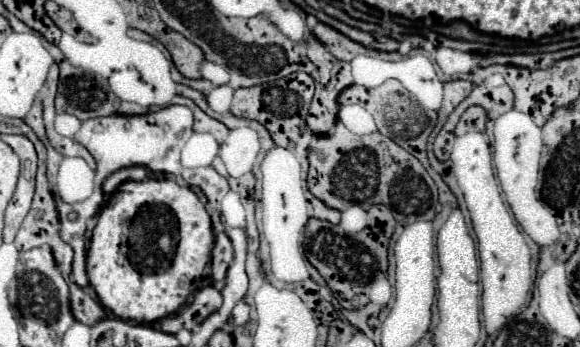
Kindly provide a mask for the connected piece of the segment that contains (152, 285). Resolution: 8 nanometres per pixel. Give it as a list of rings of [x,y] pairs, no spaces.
[[[125,181],[117,189],[115,201],[101,209],[87,251],[87,275],[103,307],[125,321],[151,323],[175,313],[185,299],[197,289],[193,281],[203,277],[213,249],[213,229],[205,205],[199,197],[179,187],[175,181]]]

